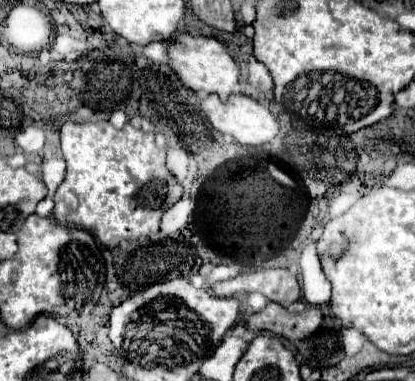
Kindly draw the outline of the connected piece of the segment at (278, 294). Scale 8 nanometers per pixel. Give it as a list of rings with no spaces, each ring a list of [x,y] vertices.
[[[272,267],[272,269],[258,269],[258,271],[252,271],[252,273],[240,273],[234,279],[212,285],[212,291],[220,297],[234,297],[234,295],[260,291],[270,301],[276,301],[282,307],[290,307],[292,303],[300,301],[300,295],[302,295],[296,275],[292,275],[284,267]]]

